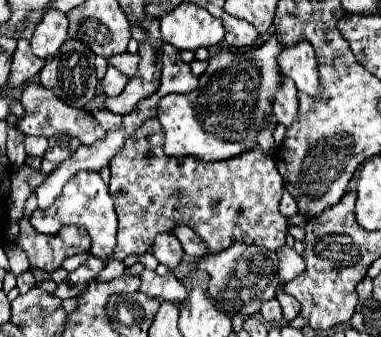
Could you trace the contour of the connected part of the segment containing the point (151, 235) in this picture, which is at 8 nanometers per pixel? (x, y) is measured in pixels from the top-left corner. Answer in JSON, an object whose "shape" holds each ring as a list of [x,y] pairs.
{"shape":[[[156,117],[148,119],[140,129],[134,131],[132,137],[126,139],[122,151],[110,163],[110,197],[114,199],[120,223],[116,251],[110,255],[112,259],[126,259],[132,253],[148,253],[156,235],[172,233],[176,225],[188,225],[194,233],[198,233],[208,245],[210,253],[224,251],[234,243],[258,245],[270,251],[276,251],[286,243],[288,227],[286,219],[278,211],[284,181],[276,169],[274,159],[266,155],[260,145],[252,147],[252,151],[244,155],[236,155],[236,159],[206,163],[192,157],[168,157],[162,151],[162,141],[164,131],[160,121]]]}

